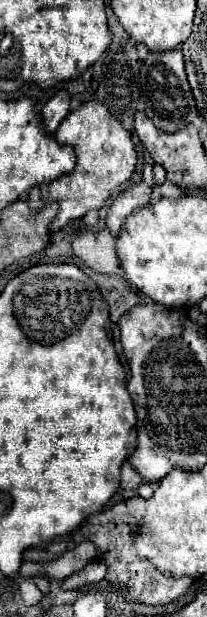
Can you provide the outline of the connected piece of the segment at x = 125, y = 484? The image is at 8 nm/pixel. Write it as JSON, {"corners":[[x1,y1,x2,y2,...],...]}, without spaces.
{"corners":[[126,461,122,465,122,481,120,481,120,489,136,489,140,483,144,483,144,479,130,467,130,463]]}

